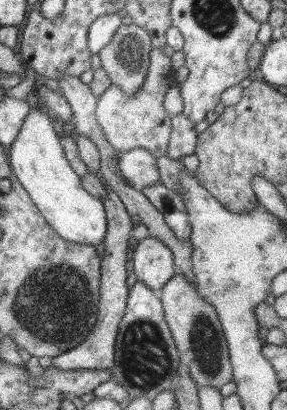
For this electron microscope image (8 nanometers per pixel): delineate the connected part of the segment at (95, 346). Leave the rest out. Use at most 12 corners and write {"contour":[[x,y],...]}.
{"contour":[[108,192],[98,315],[86,339],[53,357],[63,370],[112,370],[129,288],[134,218]]}

